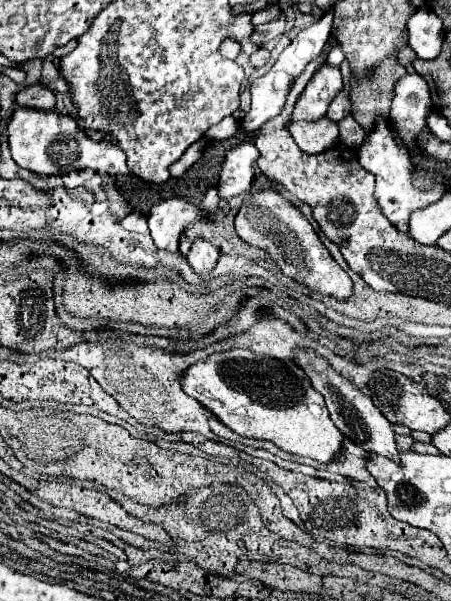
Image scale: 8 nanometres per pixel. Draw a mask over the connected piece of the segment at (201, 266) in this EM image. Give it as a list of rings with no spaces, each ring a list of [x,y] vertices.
[[[197,238],[187,254],[187,260],[193,268],[195,274],[199,274],[201,278],[207,278],[211,274],[211,270],[215,268],[219,258],[219,250],[215,250],[215,246],[211,246],[209,242]]]

